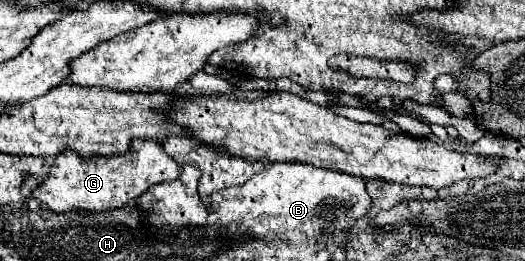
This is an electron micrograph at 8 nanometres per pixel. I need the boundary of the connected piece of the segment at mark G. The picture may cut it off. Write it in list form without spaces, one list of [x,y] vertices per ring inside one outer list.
[[[135,139],[131,151],[115,157],[81,159],[75,153],[61,153],[55,159],[55,167],[47,173],[45,181],[33,189],[33,197],[55,213],[73,209],[87,209],[93,213],[111,211],[141,197],[151,185],[163,181],[175,181],[181,167],[163,151],[163,147],[151,139]]]

